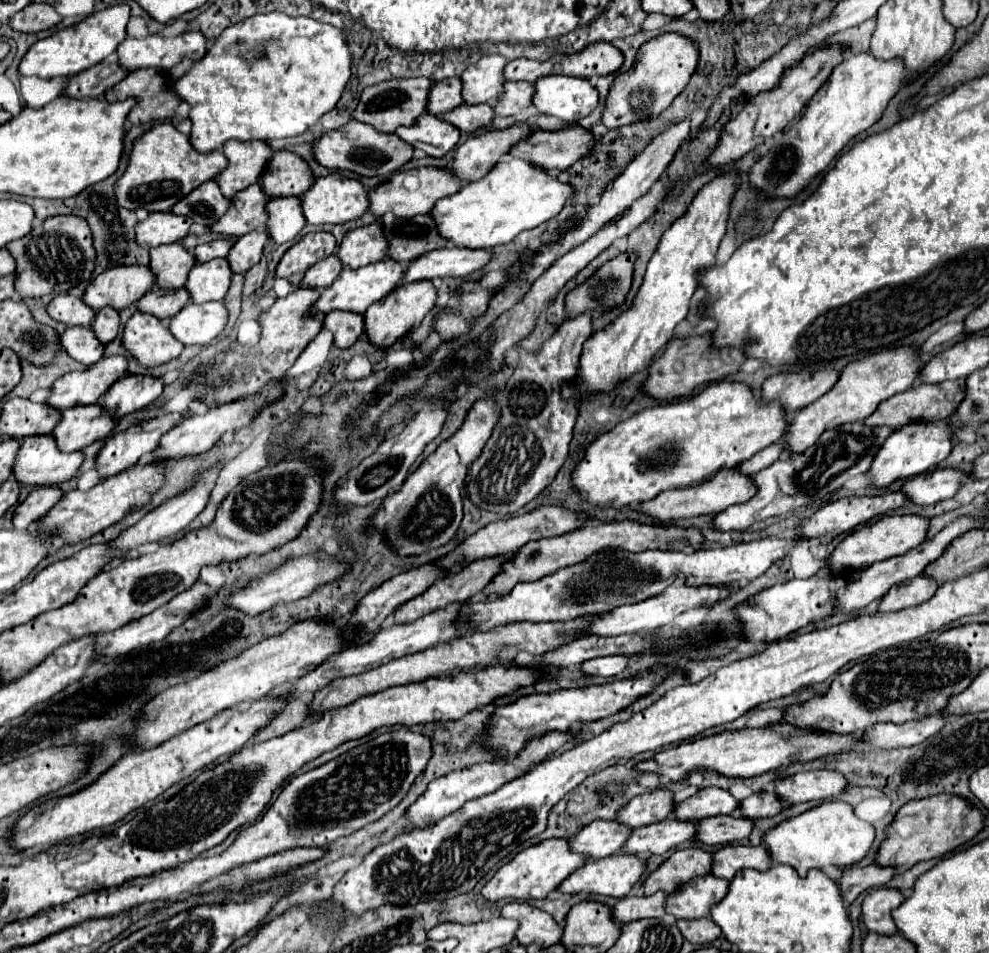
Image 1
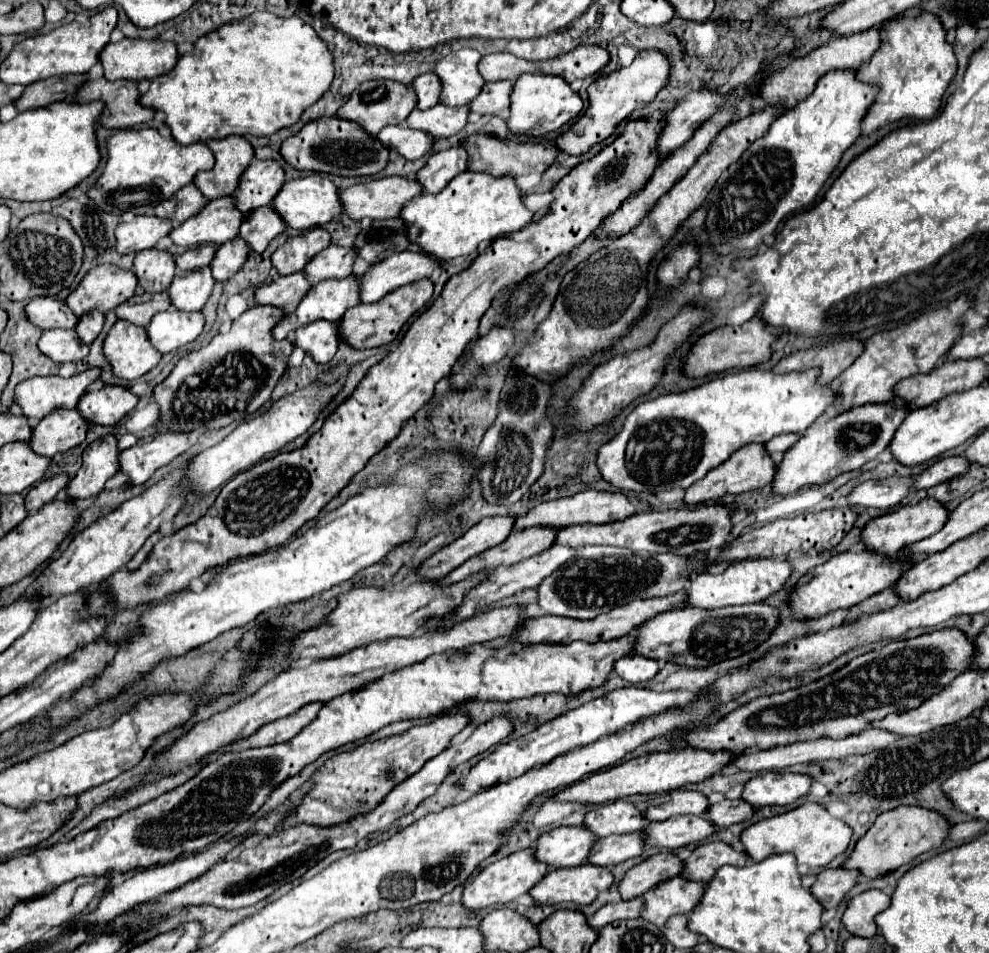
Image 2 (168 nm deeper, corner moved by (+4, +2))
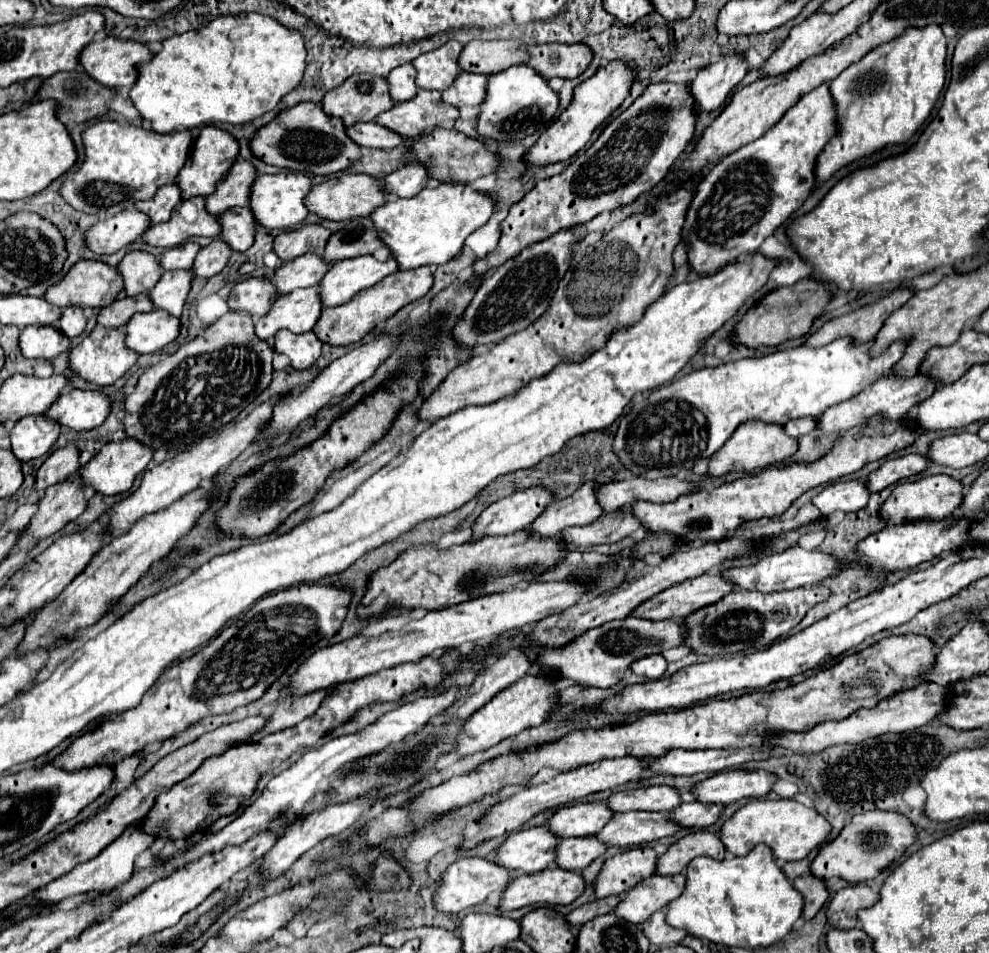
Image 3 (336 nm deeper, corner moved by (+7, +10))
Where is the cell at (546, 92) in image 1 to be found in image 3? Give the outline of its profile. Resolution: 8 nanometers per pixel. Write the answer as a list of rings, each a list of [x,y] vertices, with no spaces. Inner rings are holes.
[[[515,65],[501,73],[489,75],[487,93],[481,103],[475,131],[479,137],[489,137],[495,141],[519,141],[537,131],[551,121],[559,107],[559,97],[535,69],[527,65]]]

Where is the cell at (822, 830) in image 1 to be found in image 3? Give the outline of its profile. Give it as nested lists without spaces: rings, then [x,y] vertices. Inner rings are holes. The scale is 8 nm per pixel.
[[[753,799],[745,807],[733,813],[723,825],[721,825],[721,841],[725,849],[733,855],[747,855],[757,843],[765,843],[771,847],[775,863],[782,868],[787,861],[799,861],[807,857],[807,853],[821,845],[829,833],[827,821],[819,817],[815,809],[809,809],[793,799],[781,799],[781,801],[765,801],[765,799]]]

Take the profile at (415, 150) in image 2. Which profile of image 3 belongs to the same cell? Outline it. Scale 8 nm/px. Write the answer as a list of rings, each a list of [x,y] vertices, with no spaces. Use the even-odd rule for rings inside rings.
[[[357,123],[347,127],[347,137],[357,143],[359,147],[369,147],[369,149],[393,149],[403,143],[401,137],[395,137],[389,129],[383,129],[381,125],[371,123]]]

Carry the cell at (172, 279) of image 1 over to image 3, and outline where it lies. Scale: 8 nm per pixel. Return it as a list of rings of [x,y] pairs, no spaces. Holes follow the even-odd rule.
[[[129,251],[117,265],[117,271],[123,277],[123,289],[127,297],[147,293],[147,289],[151,289],[151,285],[155,285],[155,281],[159,281],[163,275],[159,261],[145,251]]]

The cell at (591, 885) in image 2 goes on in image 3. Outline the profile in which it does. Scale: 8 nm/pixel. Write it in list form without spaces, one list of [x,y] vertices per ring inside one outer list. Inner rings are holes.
[[[559,867],[545,869],[533,875],[511,877],[501,895],[499,909],[513,911],[525,905],[569,905],[585,889],[585,881],[577,871],[563,871]]]

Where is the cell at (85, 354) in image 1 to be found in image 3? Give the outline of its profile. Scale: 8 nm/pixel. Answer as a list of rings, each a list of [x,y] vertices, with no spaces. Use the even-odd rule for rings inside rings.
[[[31,325],[19,335],[19,349],[27,359],[53,359],[69,349],[69,339],[55,327]]]

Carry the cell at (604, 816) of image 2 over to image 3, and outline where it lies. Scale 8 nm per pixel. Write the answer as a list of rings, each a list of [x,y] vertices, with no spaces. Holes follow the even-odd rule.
[[[577,803],[557,809],[547,821],[545,827],[557,837],[587,837],[595,835],[613,813],[605,803]]]

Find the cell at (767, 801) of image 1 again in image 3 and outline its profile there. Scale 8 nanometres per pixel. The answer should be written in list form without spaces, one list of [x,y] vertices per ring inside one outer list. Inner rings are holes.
[[[685,803],[685,805],[679,805],[677,809],[673,809],[669,813],[669,819],[675,821],[677,825],[695,825],[697,829],[703,829],[703,827],[709,827],[717,821],[717,817],[721,815],[723,807],[721,805],[703,805],[703,803]]]

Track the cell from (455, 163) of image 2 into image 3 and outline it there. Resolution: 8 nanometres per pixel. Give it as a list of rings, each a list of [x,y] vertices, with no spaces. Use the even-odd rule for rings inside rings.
[[[403,165],[383,179],[383,191],[397,197],[413,197],[427,185],[427,179],[423,165]]]

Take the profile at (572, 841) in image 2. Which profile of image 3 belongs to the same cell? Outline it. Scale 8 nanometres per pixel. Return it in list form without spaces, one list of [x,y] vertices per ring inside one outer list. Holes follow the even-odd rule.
[[[531,827],[511,833],[491,855],[491,861],[519,875],[539,873],[555,863],[555,845],[559,839],[551,837],[543,827]]]

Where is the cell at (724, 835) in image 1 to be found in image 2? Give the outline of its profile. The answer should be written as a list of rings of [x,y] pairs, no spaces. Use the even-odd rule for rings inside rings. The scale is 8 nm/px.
[[[682,815],[670,817],[662,823],[650,823],[644,831],[648,833],[648,845],[676,849],[688,843],[700,843],[708,839],[718,831],[718,827],[706,817]]]

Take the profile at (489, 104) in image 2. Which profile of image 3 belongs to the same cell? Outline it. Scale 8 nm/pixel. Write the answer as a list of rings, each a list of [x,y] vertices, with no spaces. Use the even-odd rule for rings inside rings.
[[[461,71],[455,83],[441,91],[441,99],[453,107],[463,107],[463,105],[479,105],[483,101],[483,93],[487,87],[487,77],[485,75],[473,75],[467,71]]]

